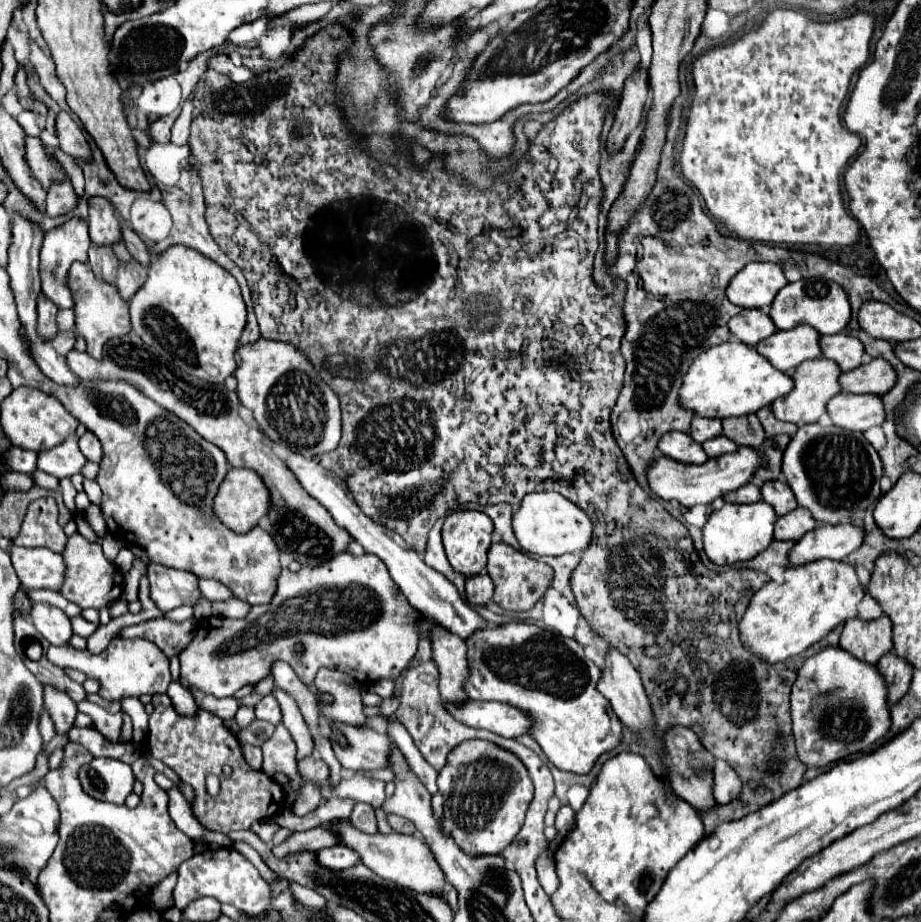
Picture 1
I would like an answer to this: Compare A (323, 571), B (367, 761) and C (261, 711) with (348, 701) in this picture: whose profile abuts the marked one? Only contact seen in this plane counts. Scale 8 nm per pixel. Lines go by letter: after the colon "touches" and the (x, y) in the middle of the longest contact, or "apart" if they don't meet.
A: touches (338, 670)
B: touches (350, 725)
C: apart

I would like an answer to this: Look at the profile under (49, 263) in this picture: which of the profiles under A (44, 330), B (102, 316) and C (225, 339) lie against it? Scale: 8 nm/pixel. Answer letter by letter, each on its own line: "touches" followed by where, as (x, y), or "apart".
A: touches (50, 300)
B: touches (66, 280)
C: apart

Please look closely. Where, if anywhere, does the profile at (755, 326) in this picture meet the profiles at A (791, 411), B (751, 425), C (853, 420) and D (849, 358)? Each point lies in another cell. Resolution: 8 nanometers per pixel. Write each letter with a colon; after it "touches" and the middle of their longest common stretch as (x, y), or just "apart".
A: apart
B: apart
C: apart
D: apart

